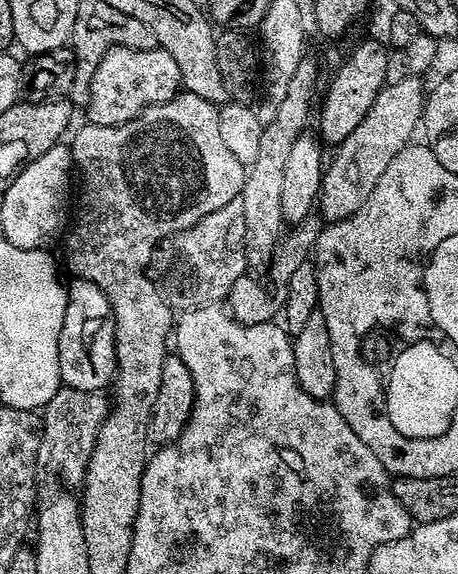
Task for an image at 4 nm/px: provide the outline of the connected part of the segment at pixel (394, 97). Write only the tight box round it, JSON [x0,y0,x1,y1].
[317,76,424,220]

